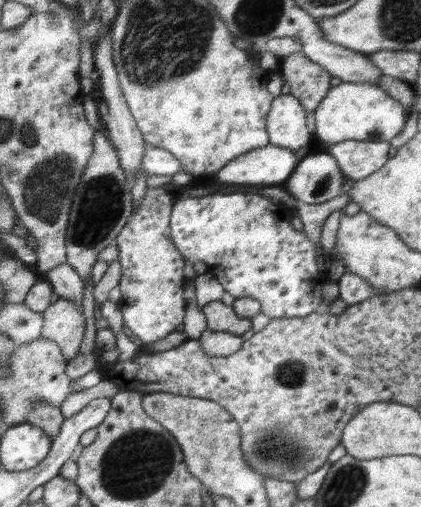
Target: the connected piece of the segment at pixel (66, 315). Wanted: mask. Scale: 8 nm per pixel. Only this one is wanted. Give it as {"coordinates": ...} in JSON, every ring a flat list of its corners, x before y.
{"coordinates":[[59,298,42,313,44,324,43,338,51,339,61,348,61,354,70,360,81,349,85,324,83,307,77,308,68,299]]}

